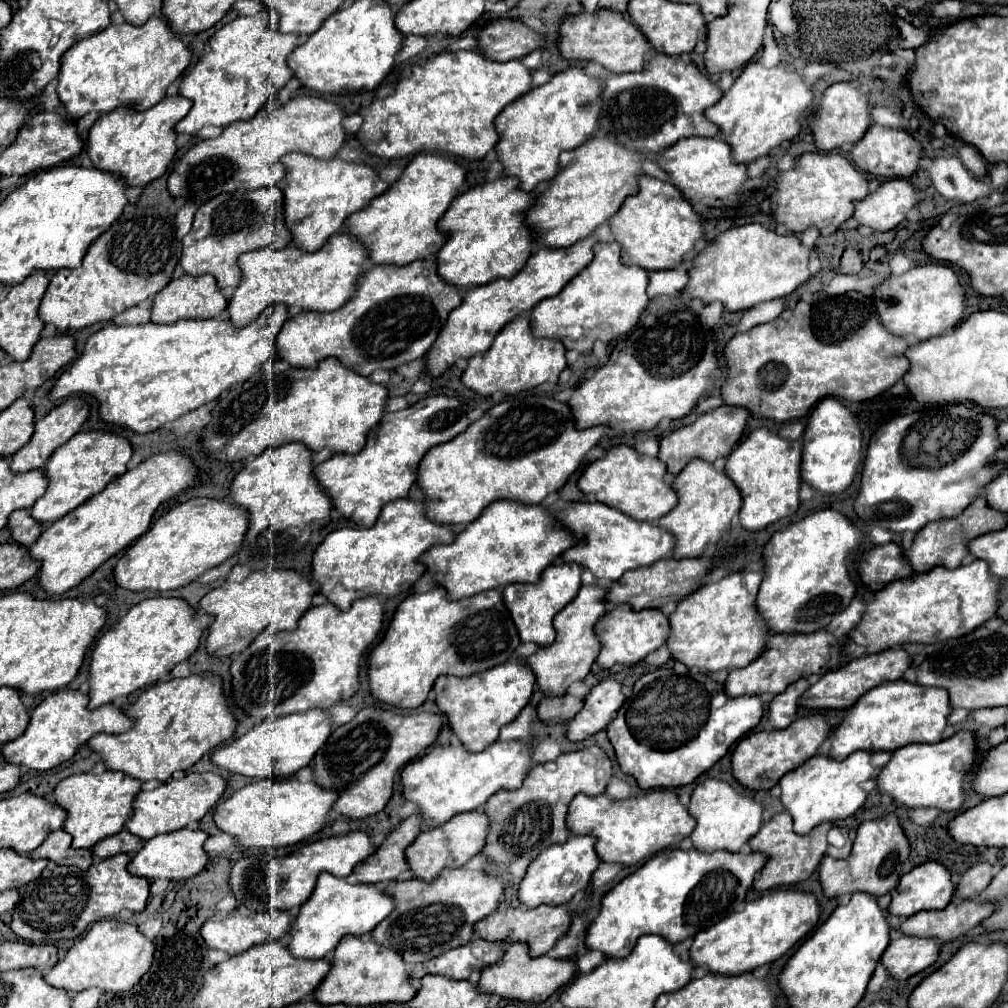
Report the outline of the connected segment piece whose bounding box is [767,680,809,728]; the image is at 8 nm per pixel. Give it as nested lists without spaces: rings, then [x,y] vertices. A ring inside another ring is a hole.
[[[797,680],[783,694],[777,694],[773,698],[773,702],[769,704],[769,712],[767,712],[767,718],[773,728],[785,728],[795,720],[797,702],[807,688],[809,688],[807,680]]]

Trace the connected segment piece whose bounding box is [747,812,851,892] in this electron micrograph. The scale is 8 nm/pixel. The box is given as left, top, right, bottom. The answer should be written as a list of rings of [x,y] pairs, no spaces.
[[[781,812],[777,816],[771,818],[771,822],[763,824],[761,830],[755,834],[755,838],[751,838],[747,844],[751,848],[751,852],[761,852],[763,856],[767,856],[765,866],[759,872],[759,878],[753,882],[753,890],[763,892],[763,890],[771,890],[771,888],[779,888],[779,886],[791,886],[791,884],[799,884],[805,882],[811,872],[819,866],[819,862],[823,860],[823,856],[831,856],[831,858],[845,858],[851,852],[851,840],[845,842],[845,846],[841,848],[833,848],[827,842],[827,832],[831,830],[831,824],[825,822],[817,828],[811,830],[811,834],[807,836],[799,836],[793,832],[793,822],[791,816],[787,812]]]

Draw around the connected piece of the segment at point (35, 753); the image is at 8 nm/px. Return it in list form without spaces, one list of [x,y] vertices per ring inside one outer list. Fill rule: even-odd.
[[[59,690],[59,692],[49,694],[31,712],[31,720],[29,720],[29,726],[23,732],[23,736],[9,742],[9,744],[3,744],[1,752],[9,764],[29,768],[35,772],[45,772],[45,770],[51,770],[51,768],[59,766],[61,762],[69,760],[77,752],[77,748],[83,746],[91,736],[101,734],[101,732],[119,734],[119,732],[129,730],[129,724],[133,724],[133,722],[127,718],[129,716],[125,716],[125,712],[121,712],[113,704],[105,704],[105,706],[89,712],[89,708],[85,708],[85,694],[83,692]]]

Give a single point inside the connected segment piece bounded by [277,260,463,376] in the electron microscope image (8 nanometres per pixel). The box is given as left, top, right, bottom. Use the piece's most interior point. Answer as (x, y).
(393, 318)

